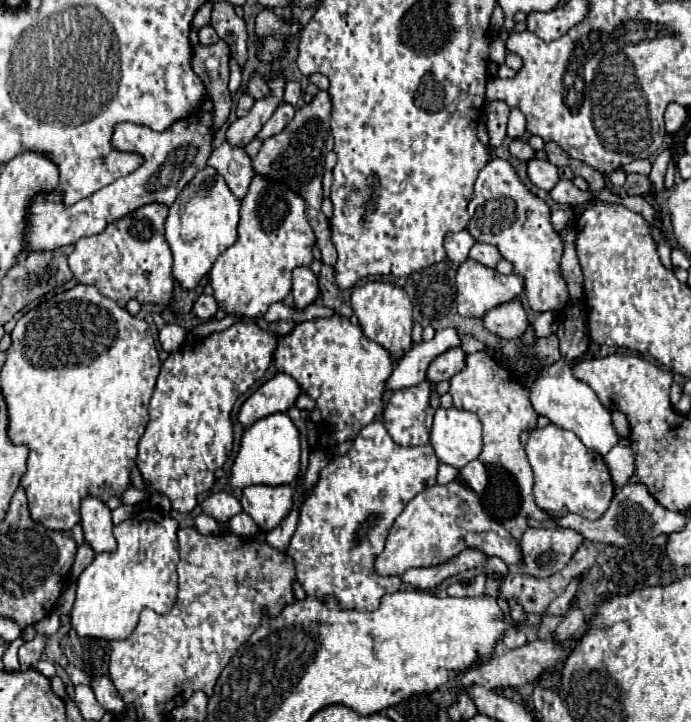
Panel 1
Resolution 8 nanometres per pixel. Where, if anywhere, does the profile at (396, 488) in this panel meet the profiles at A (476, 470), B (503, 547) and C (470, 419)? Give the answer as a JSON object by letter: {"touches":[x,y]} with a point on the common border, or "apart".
{"A":"apart","B":{"touches":[390,530]},"C":{"touches":[433,449]}}

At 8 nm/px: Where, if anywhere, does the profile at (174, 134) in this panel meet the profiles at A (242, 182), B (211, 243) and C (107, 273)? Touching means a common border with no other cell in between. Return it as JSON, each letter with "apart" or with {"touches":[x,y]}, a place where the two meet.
{"A":{"touches":[209,157]},"B":{"touches":[186,185]},"C":{"touches":[121,217]}}

